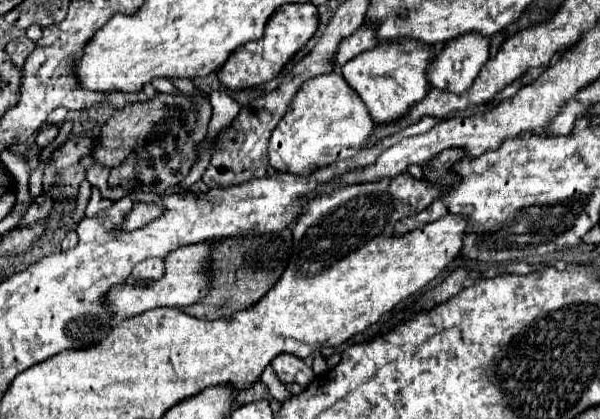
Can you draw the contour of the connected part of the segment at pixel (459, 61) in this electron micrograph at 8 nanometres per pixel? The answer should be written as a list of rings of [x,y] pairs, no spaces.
[[[459,36],[437,52],[427,68],[427,82],[431,88],[463,94],[487,60],[489,40],[483,40],[483,36]]]

